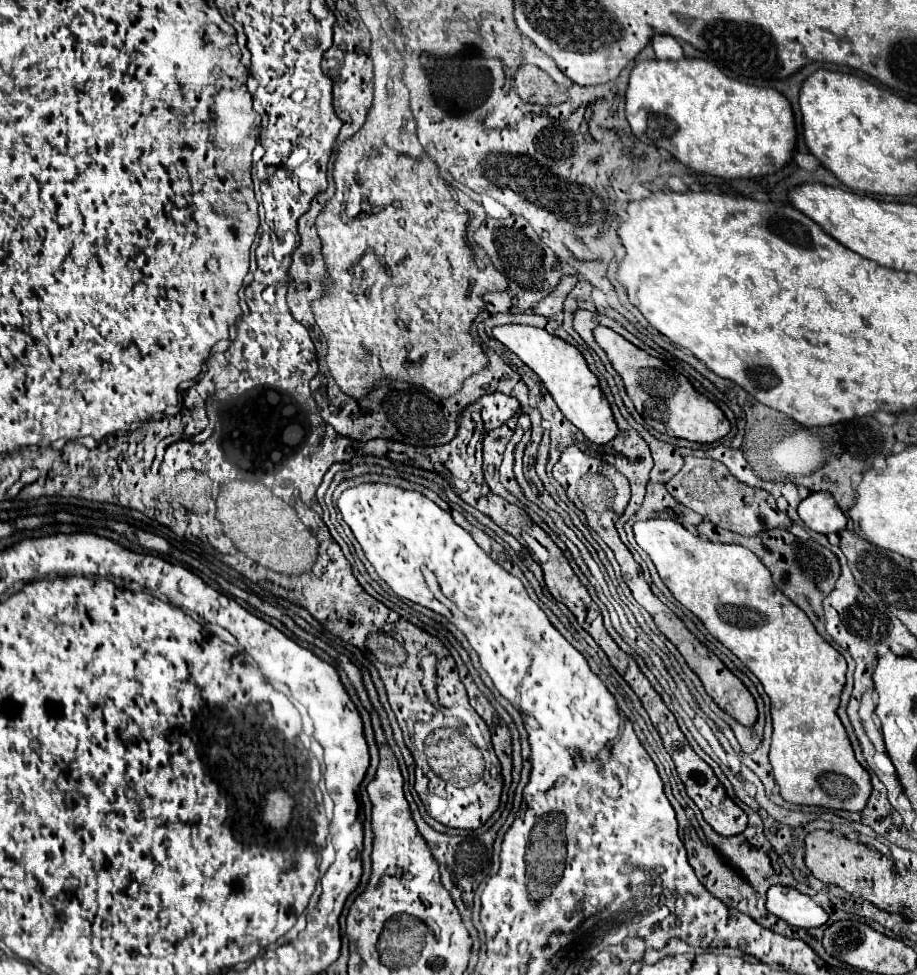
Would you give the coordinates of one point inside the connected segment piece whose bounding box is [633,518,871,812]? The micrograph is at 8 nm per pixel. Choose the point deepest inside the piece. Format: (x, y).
(813, 762)

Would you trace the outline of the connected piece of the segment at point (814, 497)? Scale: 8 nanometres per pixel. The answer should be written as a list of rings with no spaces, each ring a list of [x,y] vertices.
[[[811,492],[799,502],[797,514],[809,530],[815,530],[819,534],[841,532],[847,524],[845,514],[829,492]]]

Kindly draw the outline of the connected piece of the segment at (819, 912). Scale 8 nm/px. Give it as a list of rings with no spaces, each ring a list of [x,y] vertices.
[[[781,884],[767,890],[767,910],[797,928],[817,928],[827,922],[827,912],[813,898]]]

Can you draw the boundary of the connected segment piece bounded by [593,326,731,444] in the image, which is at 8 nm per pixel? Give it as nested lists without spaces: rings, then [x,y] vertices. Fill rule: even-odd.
[[[597,326],[593,334],[597,344],[605,350],[607,358],[611,360],[613,368],[621,374],[625,382],[625,390],[633,400],[637,412],[645,418],[645,422],[653,430],[667,436],[683,438],[689,442],[699,442],[699,444],[713,444],[731,430],[731,424],[723,414],[723,410],[715,406],[709,398],[699,394],[683,374],[677,374],[675,370],[671,370],[671,376],[669,376],[667,364],[649,356],[645,350],[637,348],[635,344],[631,344],[629,340],[625,340],[623,336],[619,336],[617,332],[605,326]],[[669,378],[671,378],[671,386],[667,386]]]

